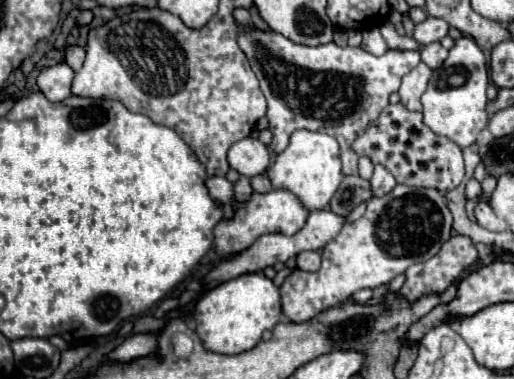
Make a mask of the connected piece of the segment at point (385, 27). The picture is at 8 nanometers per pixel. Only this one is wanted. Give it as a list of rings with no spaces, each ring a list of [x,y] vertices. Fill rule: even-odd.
[[[384,21],[380,25],[380,33],[382,33],[382,37],[384,37],[384,41],[386,41],[386,45],[390,49],[420,49],[420,45],[412,37],[398,35],[394,25],[390,21]]]

